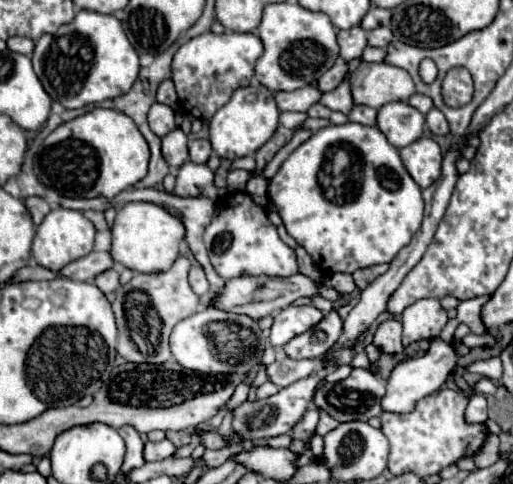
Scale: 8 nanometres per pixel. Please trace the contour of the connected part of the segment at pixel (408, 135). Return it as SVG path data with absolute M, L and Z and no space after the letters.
M393 101L379 109L377 127L385 133L391 145L401 149L423 135L425 115L411 107L407 101Z

